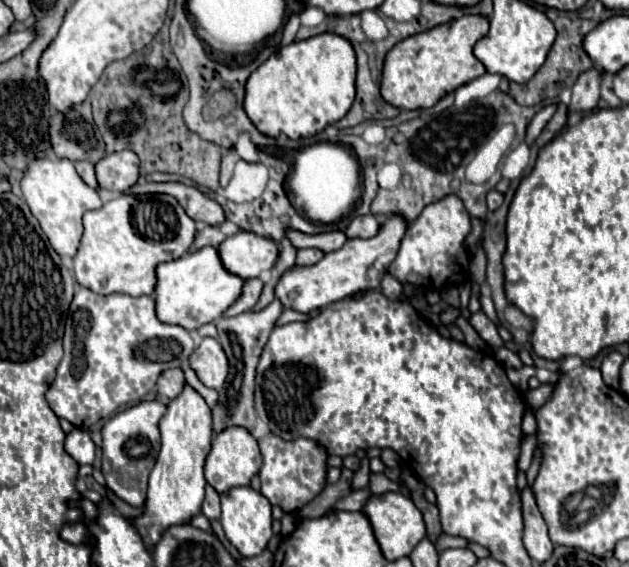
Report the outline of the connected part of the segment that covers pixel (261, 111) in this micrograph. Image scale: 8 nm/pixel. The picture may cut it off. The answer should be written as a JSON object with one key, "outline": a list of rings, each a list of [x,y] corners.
{"outline":[[[321,33],[293,41],[251,73],[245,93],[245,111],[265,135],[277,137],[283,133],[289,139],[311,137],[349,111],[355,99],[355,75],[357,57],[353,45],[341,39],[341,35]]]}

